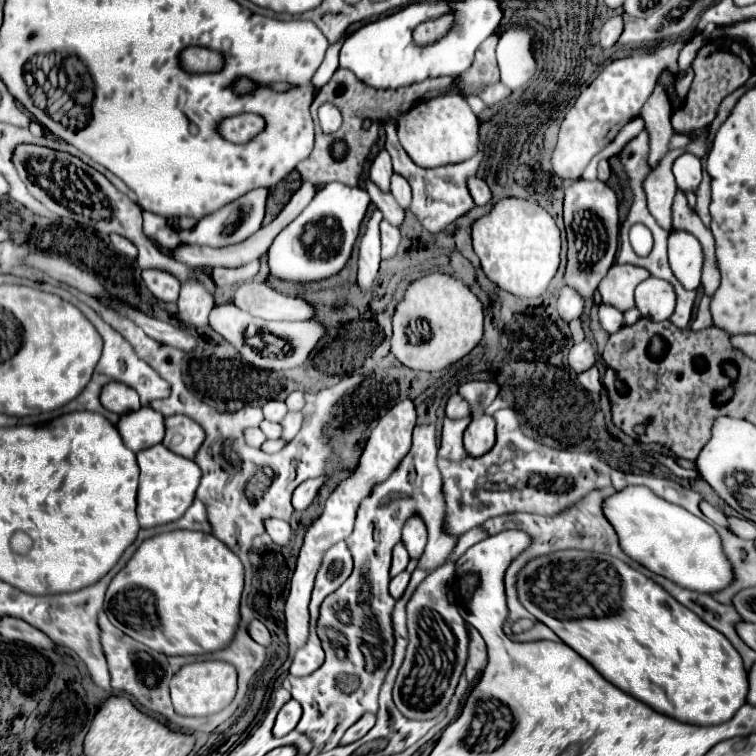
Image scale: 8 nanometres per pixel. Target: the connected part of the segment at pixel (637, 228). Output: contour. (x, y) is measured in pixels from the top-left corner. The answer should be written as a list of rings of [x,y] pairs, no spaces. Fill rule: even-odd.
[[[636,223],[632,225],[630,229],[630,243],[632,243],[632,249],[638,253],[638,255],[648,255],[650,249],[652,249],[652,233],[646,225],[642,223]]]

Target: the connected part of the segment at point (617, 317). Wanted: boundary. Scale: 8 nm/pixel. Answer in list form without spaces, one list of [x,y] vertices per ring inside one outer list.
[[[604,301],[598,305],[598,317],[600,317],[602,329],[610,335],[614,335],[616,331],[620,331],[624,327],[624,313],[620,309],[616,309],[614,305],[606,305]]]

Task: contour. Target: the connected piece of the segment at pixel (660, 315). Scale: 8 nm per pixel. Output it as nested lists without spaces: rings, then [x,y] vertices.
[[[646,279],[636,287],[636,307],[638,311],[654,321],[666,321],[676,309],[674,287],[664,279]]]

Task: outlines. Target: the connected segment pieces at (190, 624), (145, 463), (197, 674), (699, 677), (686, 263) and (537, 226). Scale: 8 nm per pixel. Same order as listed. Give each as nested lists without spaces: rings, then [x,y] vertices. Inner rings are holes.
[[[170,531],[146,539],[128,565],[112,579],[104,611],[114,627],[164,655],[206,655],[226,649],[240,621],[244,565],[220,539],[204,531]]]
[[[154,445],[136,455],[140,465],[140,485],[138,485],[138,521],[140,527],[150,529],[156,525],[166,525],[178,521],[196,497],[196,489],[200,485],[202,471],[200,467],[182,455],[174,455],[174,451],[164,445]]]
[[[198,661],[184,665],[170,681],[170,693],[176,713],[188,717],[206,717],[222,711],[232,703],[236,695],[236,679],[236,669],[224,661]]]
[[[566,551],[566,553],[550,553],[550,557],[538,557],[534,561],[530,561],[518,577],[518,595],[522,605],[544,625],[548,625],[566,645],[570,645],[578,655],[582,655],[590,665],[594,665],[594,669],[600,671],[602,677],[606,677],[612,685],[616,685],[618,689],[622,689],[624,693],[636,697],[638,701],[646,703],[648,707],[656,709],[658,713],[664,713],[668,717],[674,717],[682,723],[690,723],[690,725],[720,725],[726,723],[734,717],[734,713],[746,703],[748,697],[748,671],[744,667],[742,657],[738,655],[738,651],[734,649],[734,645],[716,629],[710,629],[710,625],[706,625],[700,617],[696,617],[696,613],[690,613],[690,609],[686,609],[684,605],[680,605],[678,601],[674,601],[674,597],[670,597],[658,583],[650,581],[646,575],[638,573],[636,569],[630,569],[626,563],[610,557],[610,555],[602,555],[602,553],[588,553],[588,551]]]
[[[674,229],[668,239],[668,259],[674,275],[686,289],[696,289],[700,285],[704,249],[694,235]]]
[[[514,197],[498,201],[486,217],[474,223],[472,243],[486,277],[522,299],[542,297],[560,267],[560,231],[550,213],[532,201]]]

